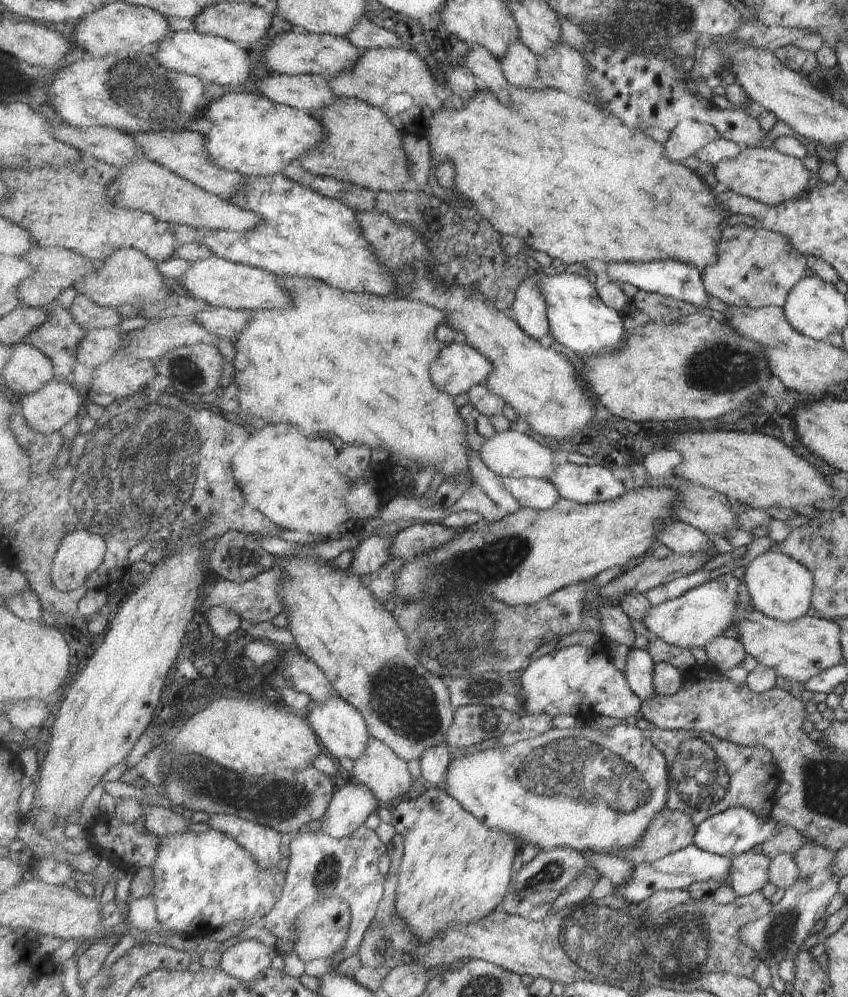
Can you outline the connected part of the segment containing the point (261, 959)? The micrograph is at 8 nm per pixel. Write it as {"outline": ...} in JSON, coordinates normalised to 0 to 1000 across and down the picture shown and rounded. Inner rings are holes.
{"outline":[[[301,942],[288,943],[270,950],[262,957],[259,969],[268,978],[296,984],[320,971],[320,965],[327,958],[322,949],[315,949]]]}

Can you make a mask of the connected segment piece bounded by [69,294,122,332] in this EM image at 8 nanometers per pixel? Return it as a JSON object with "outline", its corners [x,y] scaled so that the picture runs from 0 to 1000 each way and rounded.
{"outline":[[[94,295],[86,298],[81,311],[103,333],[111,330],[139,330],[139,325],[144,321],[137,310],[119,308]]]}

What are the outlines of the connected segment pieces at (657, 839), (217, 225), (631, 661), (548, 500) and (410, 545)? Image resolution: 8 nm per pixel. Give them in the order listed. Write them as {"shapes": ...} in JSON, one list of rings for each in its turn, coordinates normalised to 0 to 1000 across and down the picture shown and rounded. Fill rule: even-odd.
{"shapes":[[[[787,810],[770,828],[765,828],[765,837],[751,845],[751,851],[746,849],[746,853],[729,859],[751,868],[774,865],[818,848],[820,840],[817,822],[810,816]]],[[[164,158],[159,164],[143,170],[142,178],[127,187],[127,199],[140,208],[162,210],[178,215],[183,220],[202,226],[212,225],[230,231],[254,231],[254,233],[289,234],[303,231],[313,221],[308,215],[287,211],[268,200],[238,191],[231,184],[215,179],[197,168],[173,158]]],[[[748,650],[743,652],[738,660],[738,679],[746,694],[754,698],[756,706],[763,704],[770,698],[777,698],[772,692],[772,680],[770,672],[774,665],[764,656],[764,652]]],[[[591,478],[590,480],[596,490],[617,509],[645,512],[657,508],[657,504],[664,501],[657,487],[643,480],[627,478],[614,480]]],[[[496,524],[482,528],[467,536],[461,548],[461,561],[487,562],[505,552],[529,546],[546,531],[533,531],[518,525]]]]}

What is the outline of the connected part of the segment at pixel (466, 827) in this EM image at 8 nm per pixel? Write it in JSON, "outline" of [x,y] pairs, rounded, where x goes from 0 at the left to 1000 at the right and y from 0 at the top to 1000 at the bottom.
{"outline":[[[520,790],[506,792],[487,802],[471,803],[462,811],[460,826],[476,843],[476,858],[468,878],[468,916],[489,935],[496,947],[511,945],[511,941],[522,937],[529,929],[565,926],[591,910],[600,894],[607,858],[614,850],[608,841],[581,832]]]}

